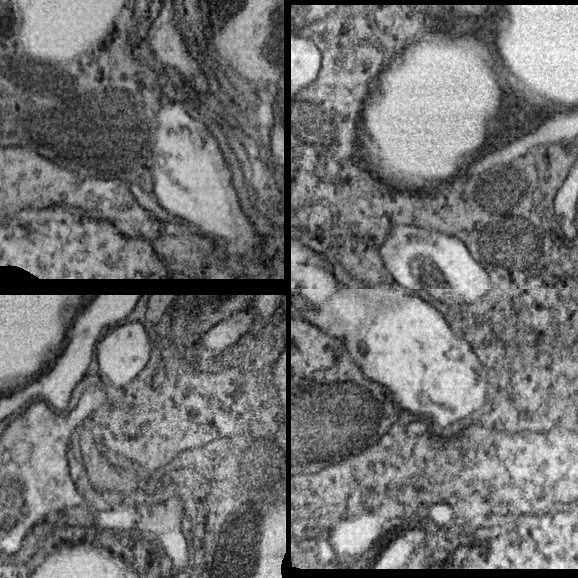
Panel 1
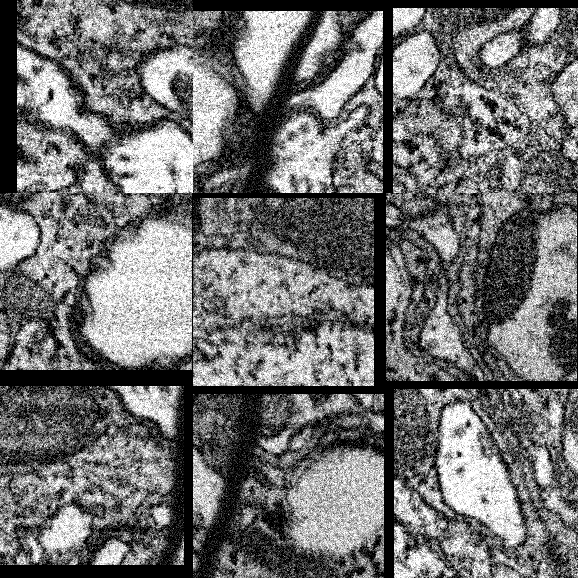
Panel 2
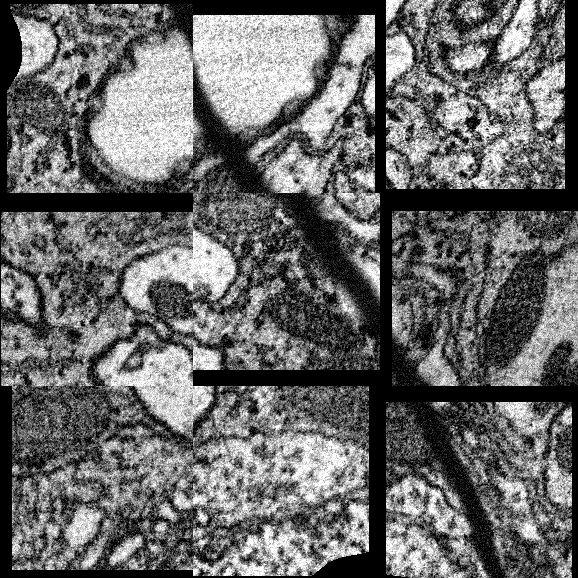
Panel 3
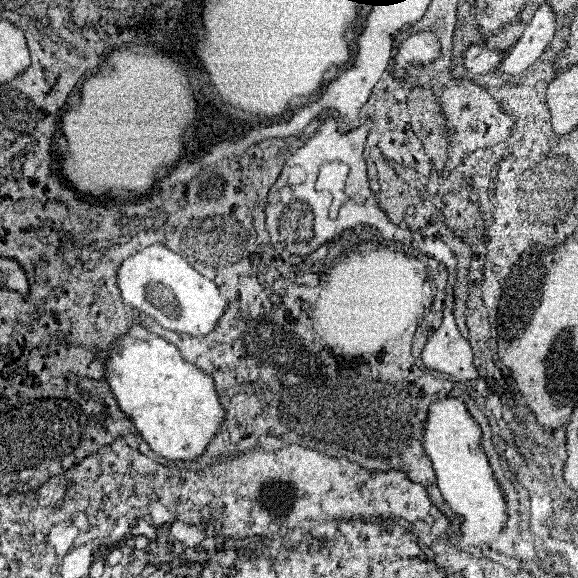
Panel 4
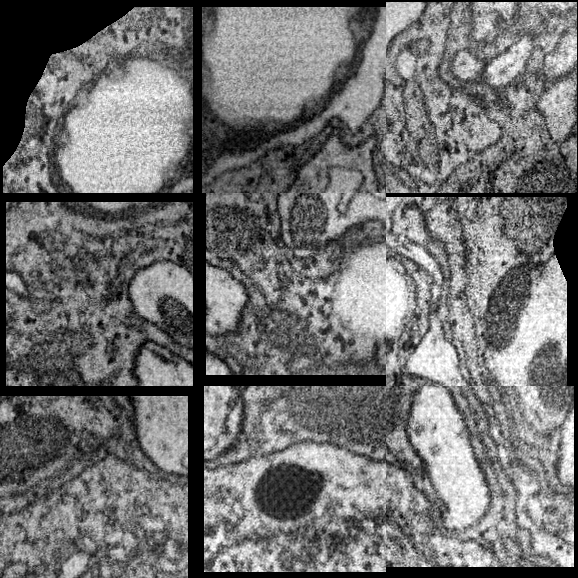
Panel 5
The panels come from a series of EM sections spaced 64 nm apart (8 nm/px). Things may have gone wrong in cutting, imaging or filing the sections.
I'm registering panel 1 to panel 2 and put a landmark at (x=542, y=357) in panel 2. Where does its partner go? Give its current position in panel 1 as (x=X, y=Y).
(x=260, y=66)

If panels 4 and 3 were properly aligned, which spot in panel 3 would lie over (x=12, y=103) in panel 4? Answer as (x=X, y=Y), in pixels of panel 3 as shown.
(x=36, y=96)

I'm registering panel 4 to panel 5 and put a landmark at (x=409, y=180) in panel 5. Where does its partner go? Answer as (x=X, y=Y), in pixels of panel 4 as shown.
(x=410, y=179)

